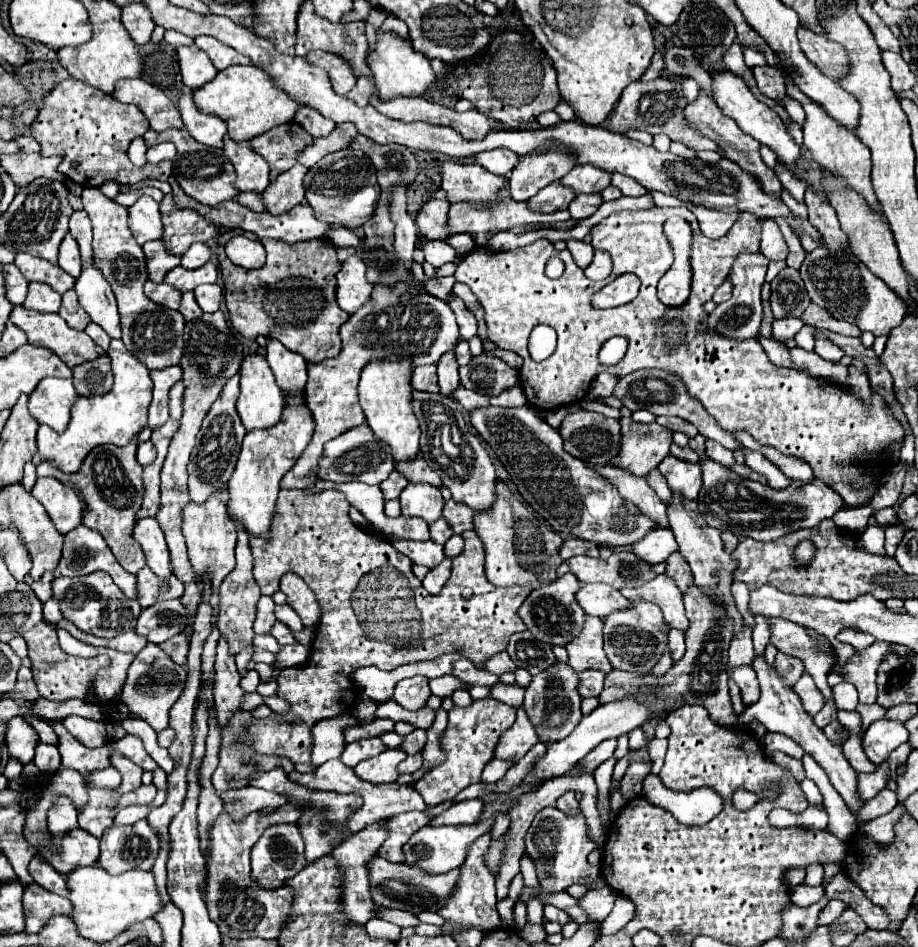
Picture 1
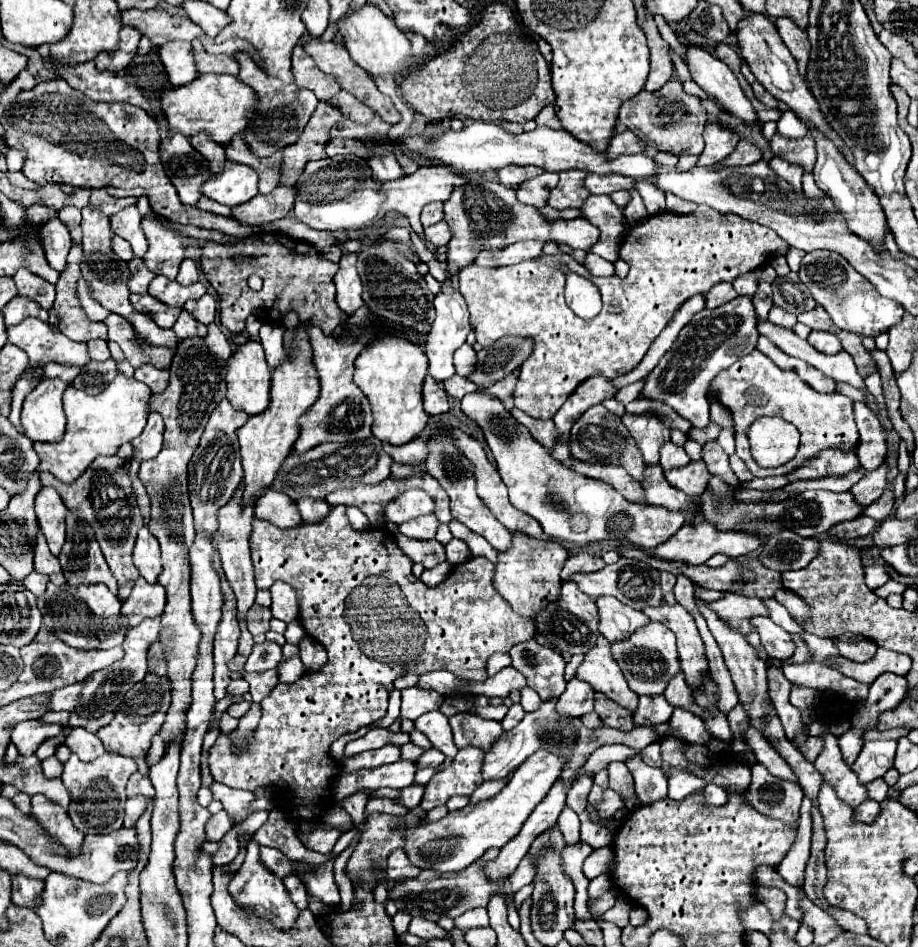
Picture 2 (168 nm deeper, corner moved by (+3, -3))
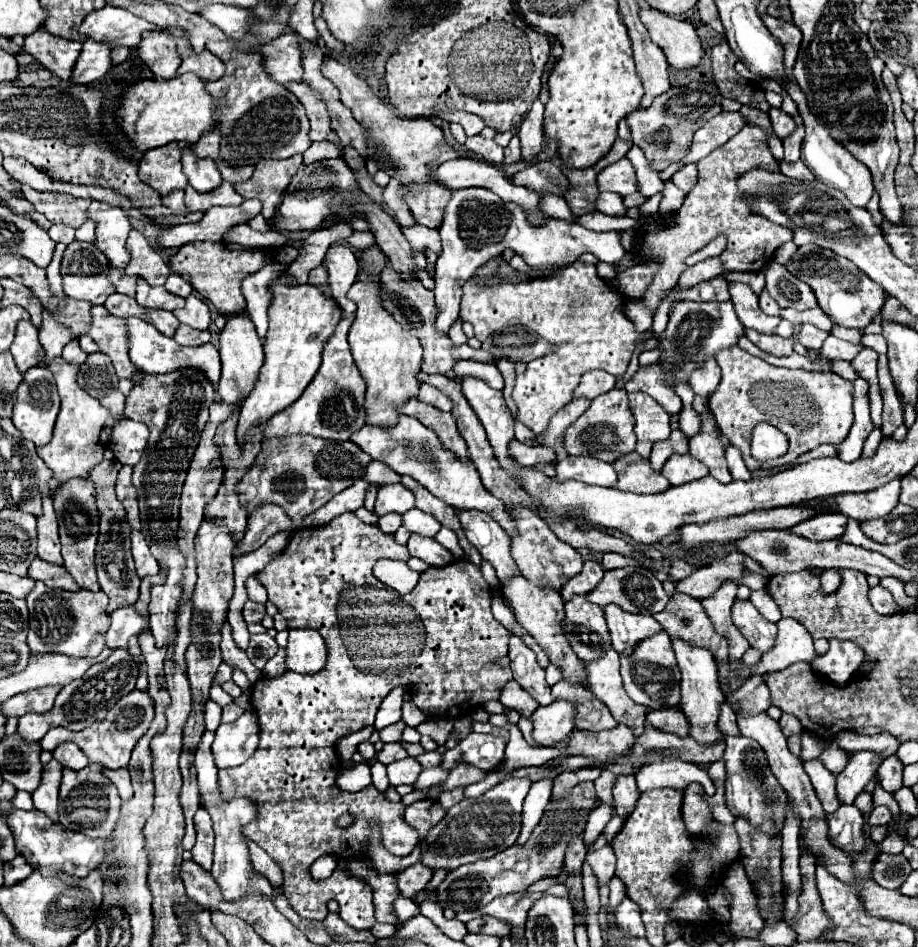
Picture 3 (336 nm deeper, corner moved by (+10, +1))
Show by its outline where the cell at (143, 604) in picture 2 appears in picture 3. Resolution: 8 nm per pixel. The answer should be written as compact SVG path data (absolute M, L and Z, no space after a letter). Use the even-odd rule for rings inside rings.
M134 606L128 608L118 608L110 614L110 630L106 634L106 646L116 650L116 648L126 648L130 636L138 636L146 630L148 620L138 616Z

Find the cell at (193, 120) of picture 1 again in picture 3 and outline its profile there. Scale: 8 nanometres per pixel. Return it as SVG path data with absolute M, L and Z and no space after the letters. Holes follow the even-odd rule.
M188 146L182 150L184 174L188 176L188 184L196 192L212 192L222 184L220 170L212 158L198 158Z

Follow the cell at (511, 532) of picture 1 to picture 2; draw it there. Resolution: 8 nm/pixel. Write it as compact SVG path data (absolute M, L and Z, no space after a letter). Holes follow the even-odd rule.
M515 532L511 538L513 538L511 548L507 552L497 554L493 584L495 590L515 608L515 612L535 618L537 610L543 608L543 604L559 598L561 588L559 574L569 552L557 540L537 540L519 532Z

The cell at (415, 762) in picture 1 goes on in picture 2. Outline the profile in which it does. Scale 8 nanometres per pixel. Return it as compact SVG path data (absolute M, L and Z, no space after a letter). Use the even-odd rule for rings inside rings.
M429 748L415 760L415 766L417 768L433 768L433 766L437 768L443 760L445 760L445 756L441 752L437 752L435 748Z

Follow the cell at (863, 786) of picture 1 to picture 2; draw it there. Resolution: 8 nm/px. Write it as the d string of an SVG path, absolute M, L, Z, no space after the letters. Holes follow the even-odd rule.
M825 732L823 738L825 738L825 748L817 756L815 768L819 768L823 780L835 788L837 796L843 802L847 802L851 808L857 808L857 804L861 804L867 798L867 786L859 784L859 778L855 776L855 772L841 758L837 736L833 736L831 732Z

